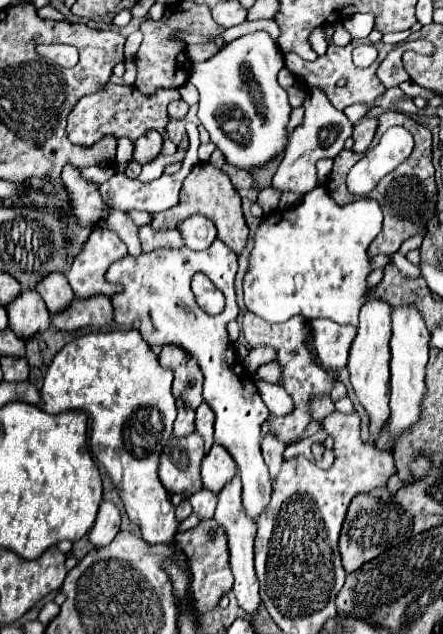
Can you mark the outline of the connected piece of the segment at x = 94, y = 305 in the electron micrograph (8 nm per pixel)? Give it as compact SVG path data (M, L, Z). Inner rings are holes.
M105 295L89 299L73 299L61 313L55 313L51 323L63 331L77 331L81 327L105 327L113 321L113 305Z

